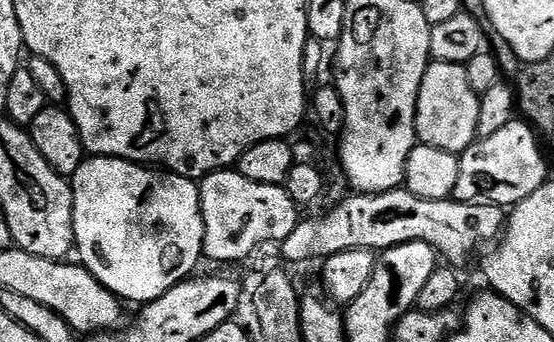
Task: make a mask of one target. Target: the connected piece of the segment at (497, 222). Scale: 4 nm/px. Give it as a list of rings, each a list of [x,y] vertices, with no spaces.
[[[405,186],[375,195],[350,193],[339,207],[315,219],[299,218],[296,229],[280,244],[282,255],[290,263],[306,263],[309,259],[324,261],[329,255],[352,249],[381,253],[389,247],[412,241],[431,243],[449,266],[462,269],[481,243],[493,244],[501,236],[507,212],[487,203],[459,203],[457,199],[428,201],[416,197]]]

